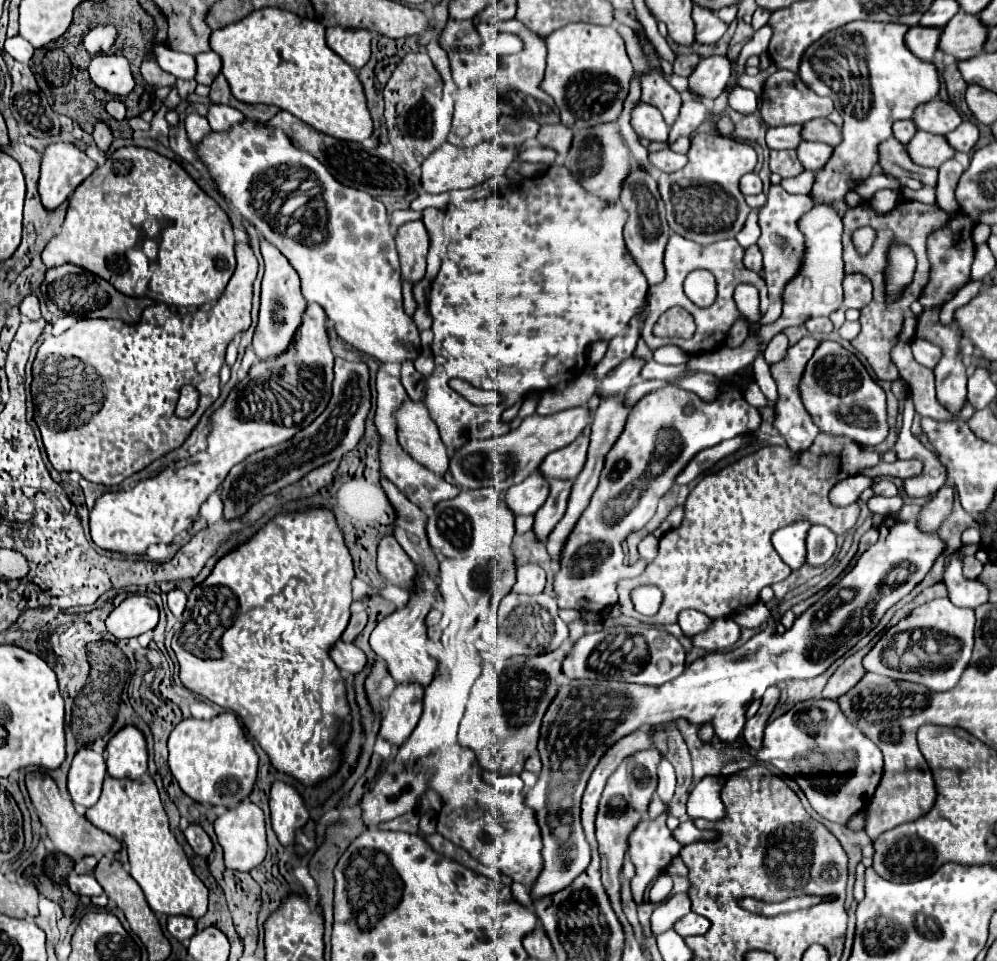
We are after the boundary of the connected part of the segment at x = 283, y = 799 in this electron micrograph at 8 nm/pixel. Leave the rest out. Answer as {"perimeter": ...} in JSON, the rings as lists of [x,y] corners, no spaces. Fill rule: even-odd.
{"perimeter":[[[274,781],[270,789],[270,819],[278,841],[282,845],[294,845],[294,831],[304,827],[308,817],[300,793],[284,781]]]}

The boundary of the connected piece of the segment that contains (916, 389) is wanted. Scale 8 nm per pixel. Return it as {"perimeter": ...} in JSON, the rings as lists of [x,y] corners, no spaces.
{"perimeter":[[[896,343],[892,347],[892,361],[898,367],[900,379],[904,379],[912,387],[912,397],[914,397],[914,407],[918,415],[932,417],[936,421],[948,421],[948,419],[966,419],[974,413],[970,403],[958,413],[950,415],[938,401],[934,393],[934,373],[922,365],[918,365],[912,357],[910,343]]]}

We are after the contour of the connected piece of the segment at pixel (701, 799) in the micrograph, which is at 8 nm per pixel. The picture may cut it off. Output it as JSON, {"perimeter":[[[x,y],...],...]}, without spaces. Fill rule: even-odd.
{"perimeter":[[[714,779],[714,781],[710,781],[710,785],[698,783],[694,787],[694,791],[688,797],[688,815],[692,819],[704,817],[708,821],[714,821],[714,819],[724,817],[724,805],[722,805],[720,791],[718,791],[722,785],[721,783],[718,783],[718,785],[716,785],[716,779]]]}

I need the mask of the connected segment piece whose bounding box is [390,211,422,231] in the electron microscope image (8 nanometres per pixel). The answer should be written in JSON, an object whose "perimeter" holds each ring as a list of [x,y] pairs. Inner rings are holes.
{"perimeter":[[[394,211],[392,215],[390,215],[390,225],[392,225],[392,229],[396,231],[400,225],[404,225],[404,223],[408,223],[408,221],[414,221],[414,219],[420,219],[422,215],[417,211]]]}

